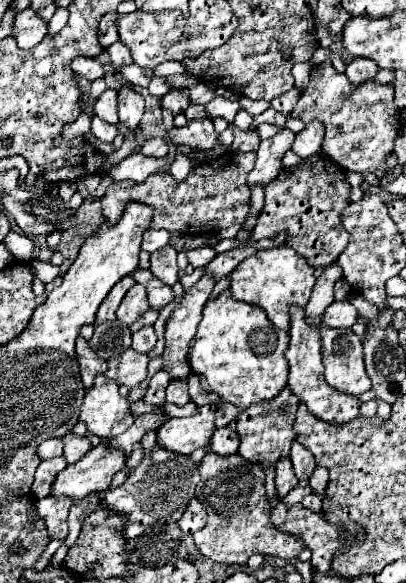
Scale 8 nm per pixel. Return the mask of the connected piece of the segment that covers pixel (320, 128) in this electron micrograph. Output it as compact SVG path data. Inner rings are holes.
M310 121L310 123L296 135L296 139L294 139L294 143L292 143L292 151L294 151L298 157L306 159L306 157L310 157L310 155L314 155L314 153L320 151L322 139L324 139L324 125L322 125L320 121Z

